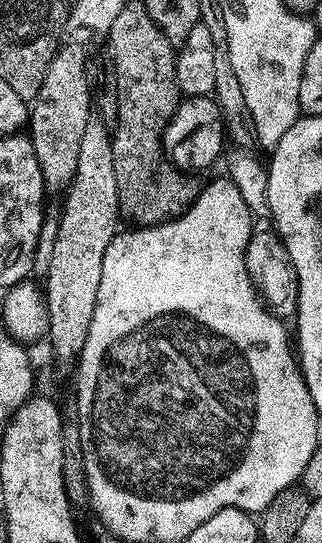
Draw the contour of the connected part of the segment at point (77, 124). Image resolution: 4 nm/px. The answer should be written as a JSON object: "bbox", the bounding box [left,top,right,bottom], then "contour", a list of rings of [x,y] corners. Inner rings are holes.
{"bbox":[27,42,91,194],"contour":[[[71,42],[58,47],[37,99],[31,104],[27,132],[35,146],[35,158],[43,174],[45,191],[49,194],[64,193],[73,183],[75,166],[79,166],[79,138],[83,138],[83,129],[91,119],[91,92],[89,96],[85,56],[86,51]]]}

